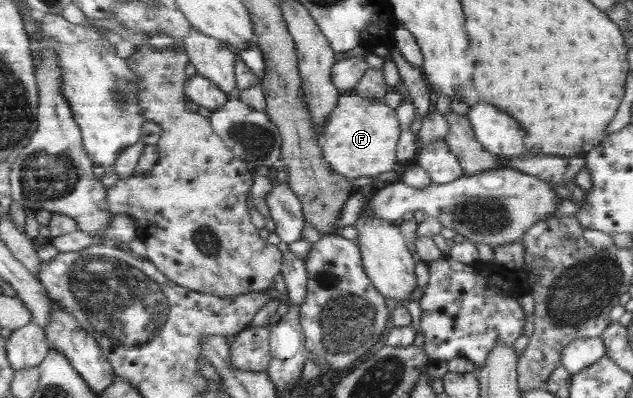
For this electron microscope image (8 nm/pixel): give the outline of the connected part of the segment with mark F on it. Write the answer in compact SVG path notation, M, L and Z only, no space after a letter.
M357 89L341 95L339 107L333 111L323 136L324 155L332 167L349 179L375 178L381 173L398 171L402 167L398 157L403 128L397 108L389 107L384 99L361 97Z

